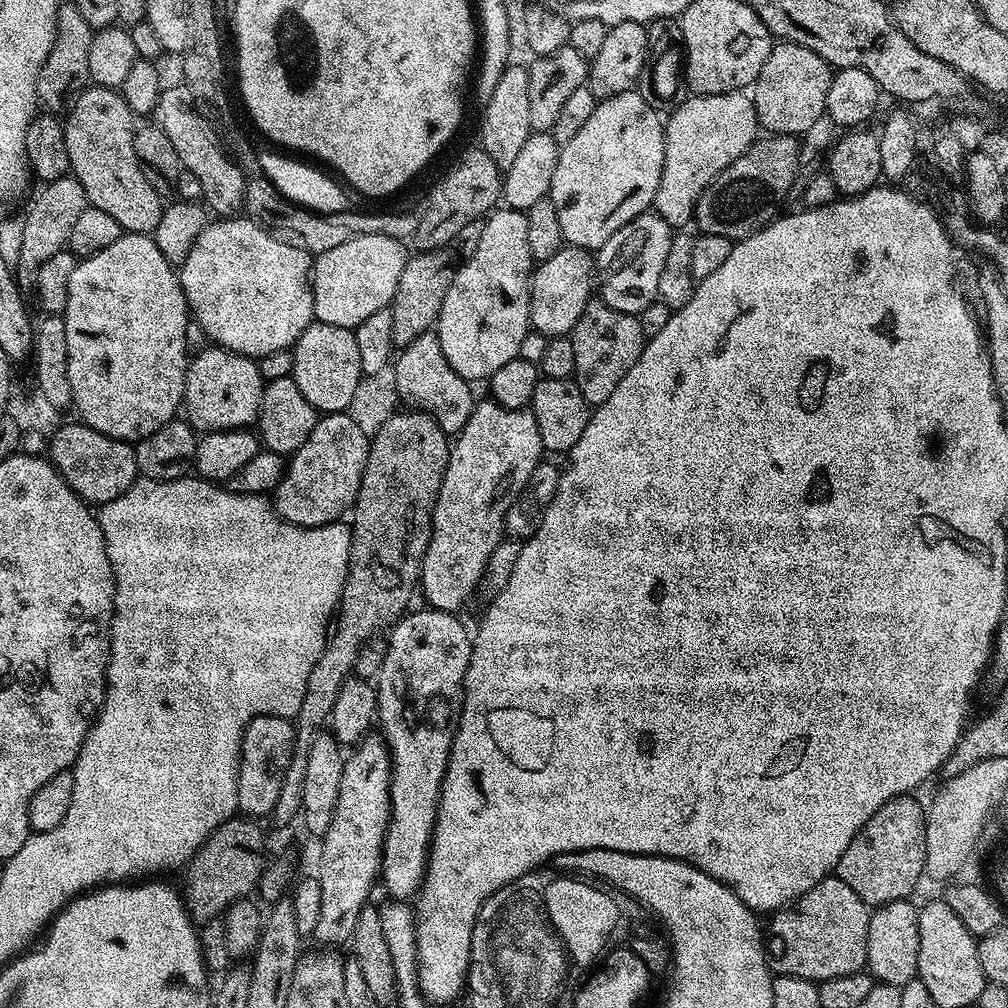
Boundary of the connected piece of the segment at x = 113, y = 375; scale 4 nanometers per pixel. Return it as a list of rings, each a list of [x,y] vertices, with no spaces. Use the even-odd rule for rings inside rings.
[[[130,232],[122,234],[106,250],[98,250],[93,256],[85,256],[79,261],[70,274],[70,286],[66,294],[66,306],[62,313],[66,322],[66,354],[70,354],[70,390],[72,391],[72,402],[75,411],[80,411],[79,419],[83,423],[90,425],[94,430],[106,434],[110,438],[118,438],[135,442],[154,434],[166,422],[177,419],[184,402],[184,383],[188,377],[188,361],[190,353],[186,346],[188,337],[188,326],[190,323],[190,313],[188,310],[188,300],[184,297],[184,291],[180,289],[180,281],[173,265],[168,263],[168,259],[158,250],[155,239],[151,235]]]

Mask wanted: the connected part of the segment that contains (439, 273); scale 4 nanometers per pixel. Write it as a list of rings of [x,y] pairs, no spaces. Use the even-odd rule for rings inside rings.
[[[420,250],[408,257],[402,270],[402,278],[398,278],[398,290],[390,305],[394,316],[393,342],[397,349],[405,348],[410,342],[414,342],[414,338],[433,331],[436,327],[446,290],[454,275],[453,265],[448,265],[448,260],[443,255],[445,253],[440,250]]]

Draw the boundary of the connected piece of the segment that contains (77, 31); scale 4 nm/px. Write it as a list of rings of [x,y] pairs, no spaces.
[[[75,2],[61,3],[58,14],[56,15],[56,37],[50,46],[50,54],[46,54],[46,62],[42,62],[42,70],[38,74],[38,82],[36,83],[37,97],[42,101],[49,113],[60,114],[71,105],[72,101],[89,87],[90,81],[90,62],[87,56],[90,54],[90,42],[92,41],[92,33],[94,29],[90,26],[90,22],[86,22],[86,18],[82,18]]]

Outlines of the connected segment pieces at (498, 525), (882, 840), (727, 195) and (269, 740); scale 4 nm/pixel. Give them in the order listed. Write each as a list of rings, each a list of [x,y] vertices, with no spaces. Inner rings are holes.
[[[491,398],[473,407],[466,426],[451,441],[446,462],[446,474],[442,474],[442,486],[438,490],[436,505],[432,511],[432,537],[426,546],[424,561],[420,567],[419,591],[424,592],[427,607],[443,612],[459,613],[460,607],[471,598],[485,579],[488,559],[494,554],[494,546],[505,539],[504,519],[510,506],[524,493],[534,470],[545,455],[542,438],[538,438],[538,422],[528,408],[507,408]]]
[[[915,795],[896,796],[890,802],[886,802],[886,806],[879,808],[871,818],[864,823],[858,830],[858,834],[854,834],[854,838],[850,842],[850,846],[846,846],[846,850],[842,854],[842,858],[836,863],[834,872],[840,877],[842,882],[846,882],[846,886],[850,886],[850,890],[854,890],[854,894],[858,894],[858,898],[864,904],[869,906],[879,906],[889,904],[895,900],[909,899],[916,888],[916,883],[925,875],[924,859],[926,858],[926,820],[925,805],[916,801]]]
[[[768,134],[734,158],[734,162],[730,162],[730,166],[726,166],[726,170],[722,170],[698,198],[694,224],[700,227],[699,231],[722,234],[722,238],[739,242],[775,220],[781,211],[780,204],[785,203],[787,192],[796,182],[800,170],[800,147],[795,136]]]
[[[255,716],[248,723],[240,743],[240,773],[238,774],[237,809],[248,818],[271,817],[278,802],[278,790],[282,790],[282,778],[286,778],[286,766],[290,766],[292,751],[296,745],[296,729],[287,716]]]

